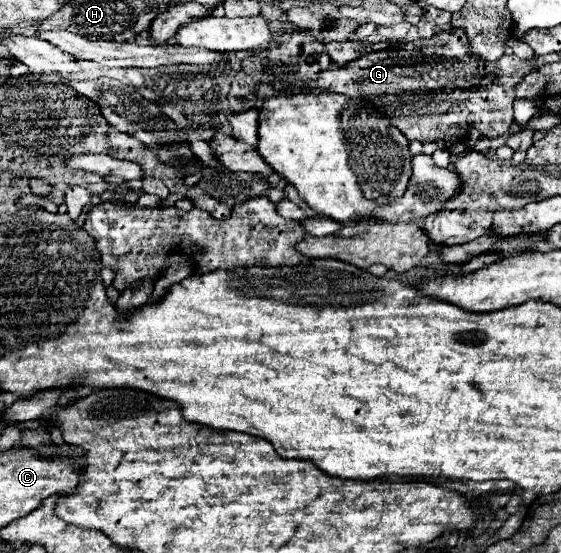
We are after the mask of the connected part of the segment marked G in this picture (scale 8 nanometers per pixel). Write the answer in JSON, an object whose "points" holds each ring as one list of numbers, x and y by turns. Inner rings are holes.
{"points":[[450,28,432,38,370,52,352,64,322,70,320,76,312,80,312,88,318,84,320,88,352,98,384,98,384,116,388,116,408,140,420,140,424,154,432,154,436,148,450,148,468,138,472,128,488,138,506,136,514,122,513,88,538,64,544,64,544,56,536,56,532,66,514,54,502,56,498,62,486,62,470,52,470,42,462,28],[468,116,472,116,474,122,466,122]]}

